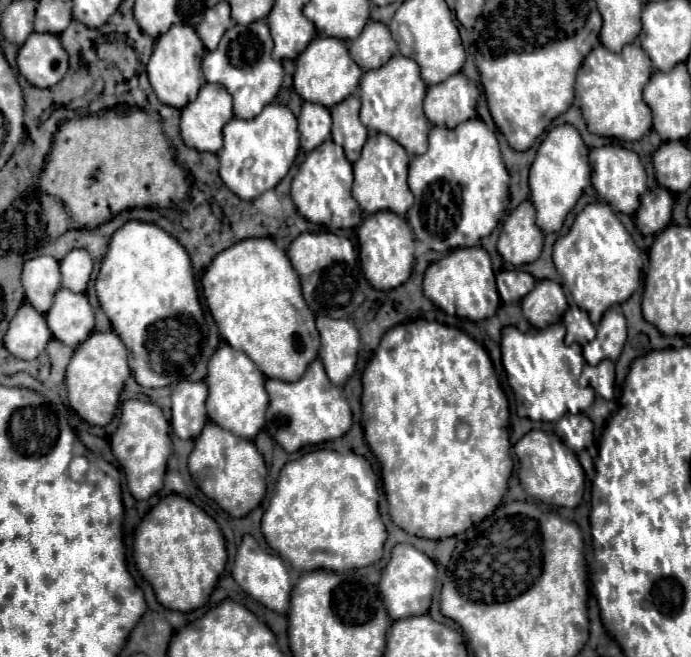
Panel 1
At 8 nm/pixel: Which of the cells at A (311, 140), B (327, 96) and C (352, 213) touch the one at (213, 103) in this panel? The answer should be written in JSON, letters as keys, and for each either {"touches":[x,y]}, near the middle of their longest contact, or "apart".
{"A":"apart","B":"apart","C":"apart"}

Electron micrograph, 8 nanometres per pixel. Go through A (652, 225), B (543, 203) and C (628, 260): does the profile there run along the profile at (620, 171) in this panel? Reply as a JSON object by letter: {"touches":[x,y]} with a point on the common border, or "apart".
{"A":{"touches":[639,201]},"B":{"touches":[590,168]},"C":{"touches":[610,207]}}

